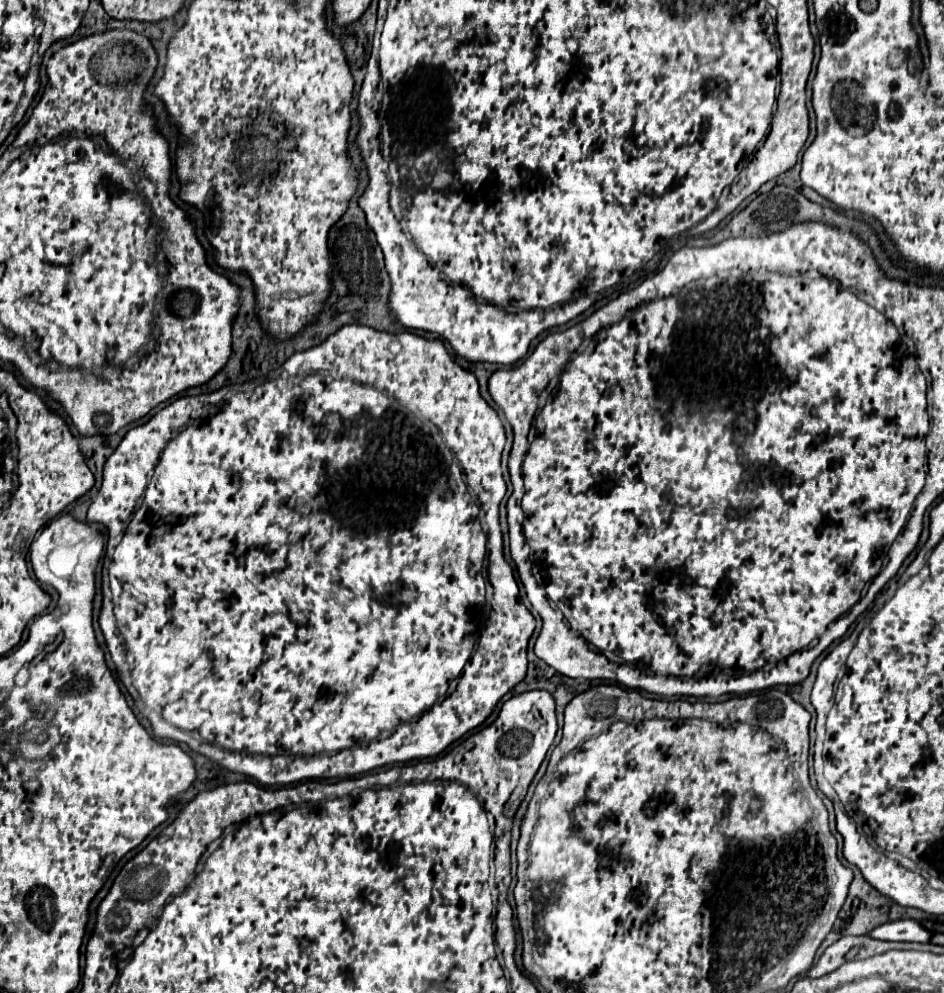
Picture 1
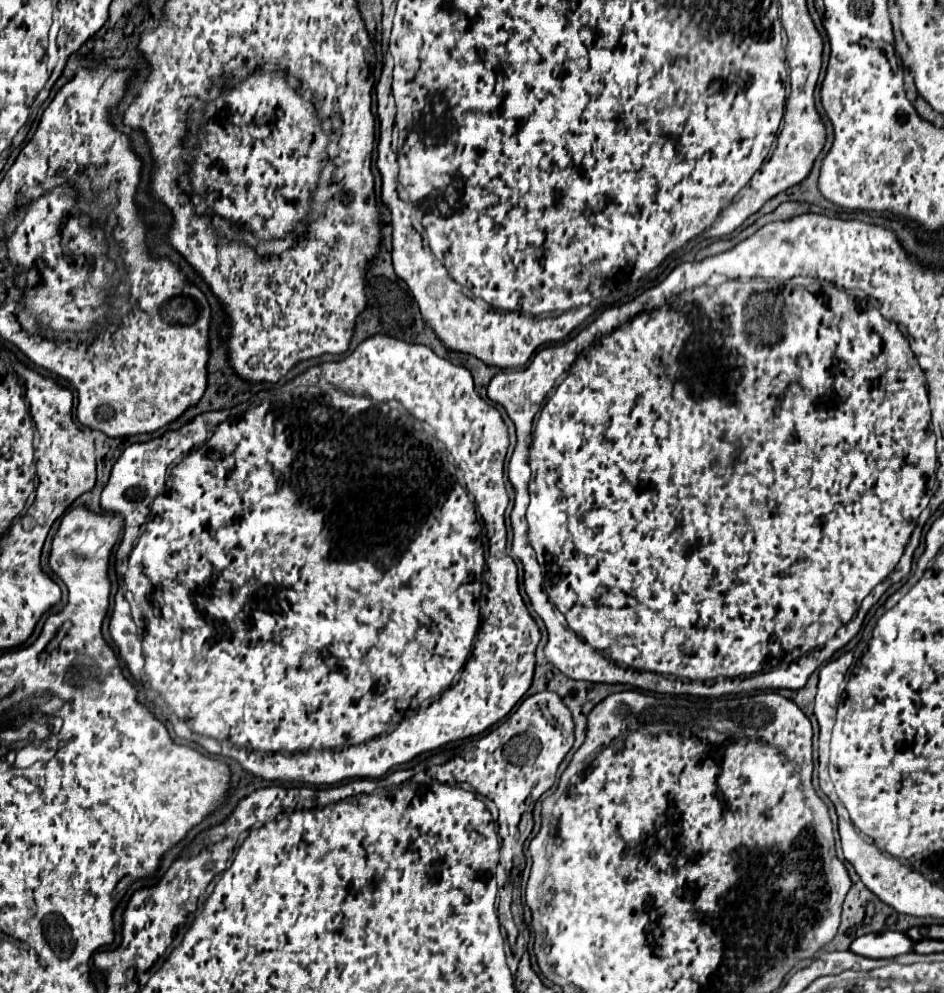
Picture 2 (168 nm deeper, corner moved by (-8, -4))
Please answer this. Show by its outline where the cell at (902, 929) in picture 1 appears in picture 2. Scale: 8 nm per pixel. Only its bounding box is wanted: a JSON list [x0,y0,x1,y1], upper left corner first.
[850,930,914,958]

